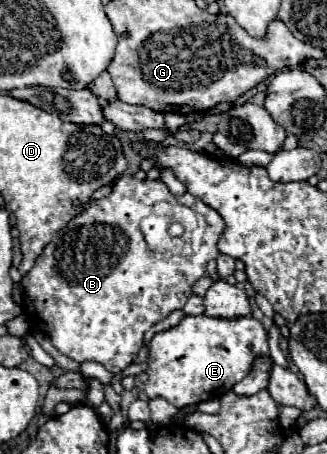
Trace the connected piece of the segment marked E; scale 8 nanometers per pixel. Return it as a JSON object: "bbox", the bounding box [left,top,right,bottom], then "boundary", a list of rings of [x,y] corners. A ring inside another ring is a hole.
{"bbox":[145,316,269,410],"boundary":[[[185,316],[175,328],[155,334],[149,348],[149,380],[145,392],[149,398],[161,396],[169,400],[179,410],[203,400],[221,398],[249,374],[255,356],[269,354],[267,332],[253,316],[233,320]]]}

